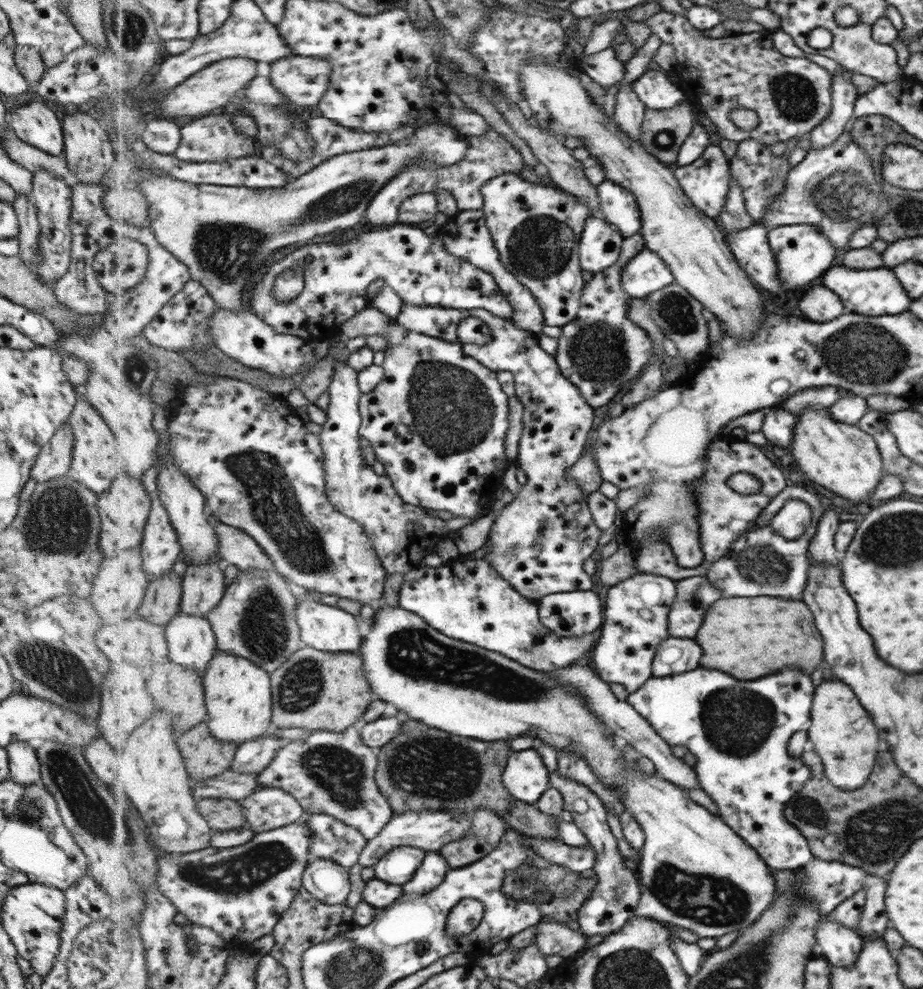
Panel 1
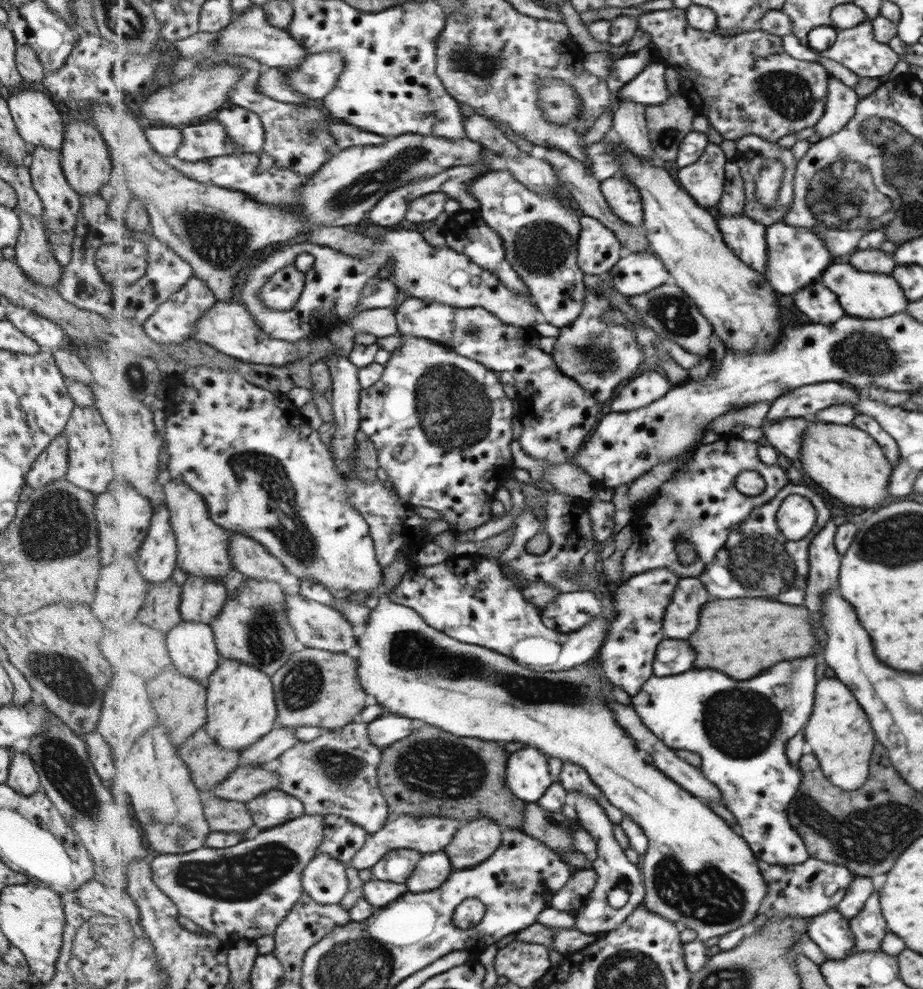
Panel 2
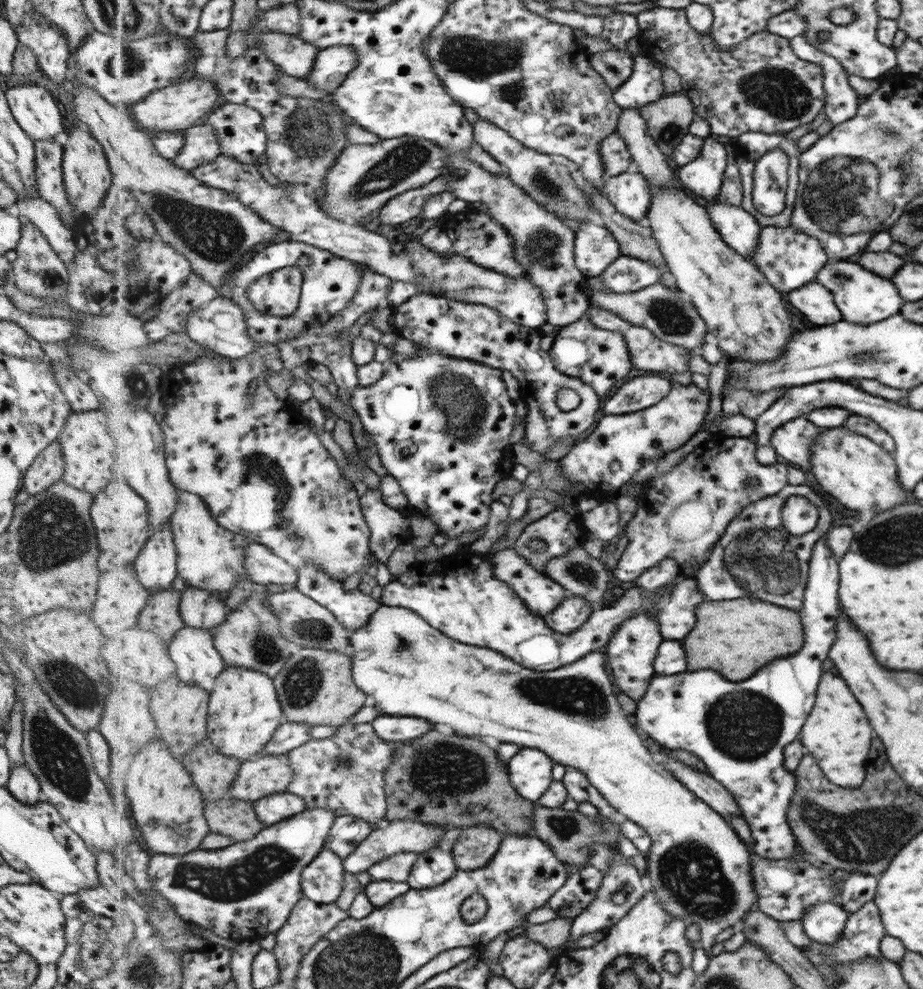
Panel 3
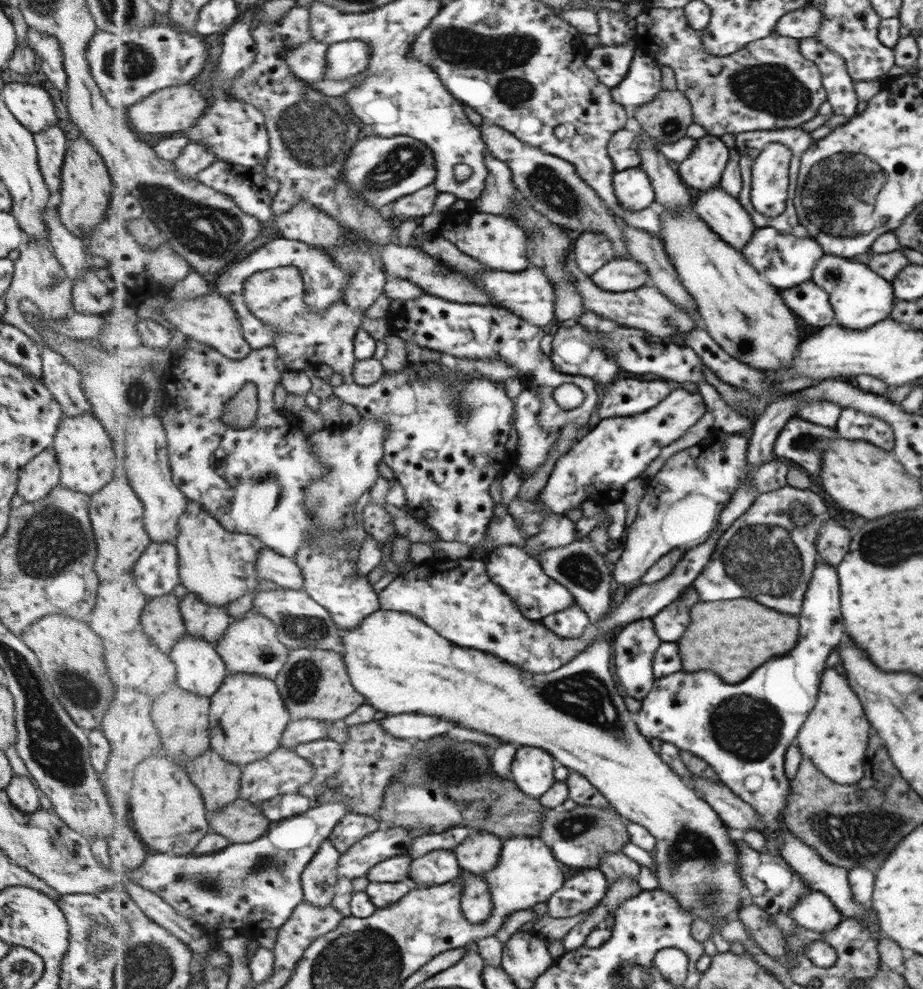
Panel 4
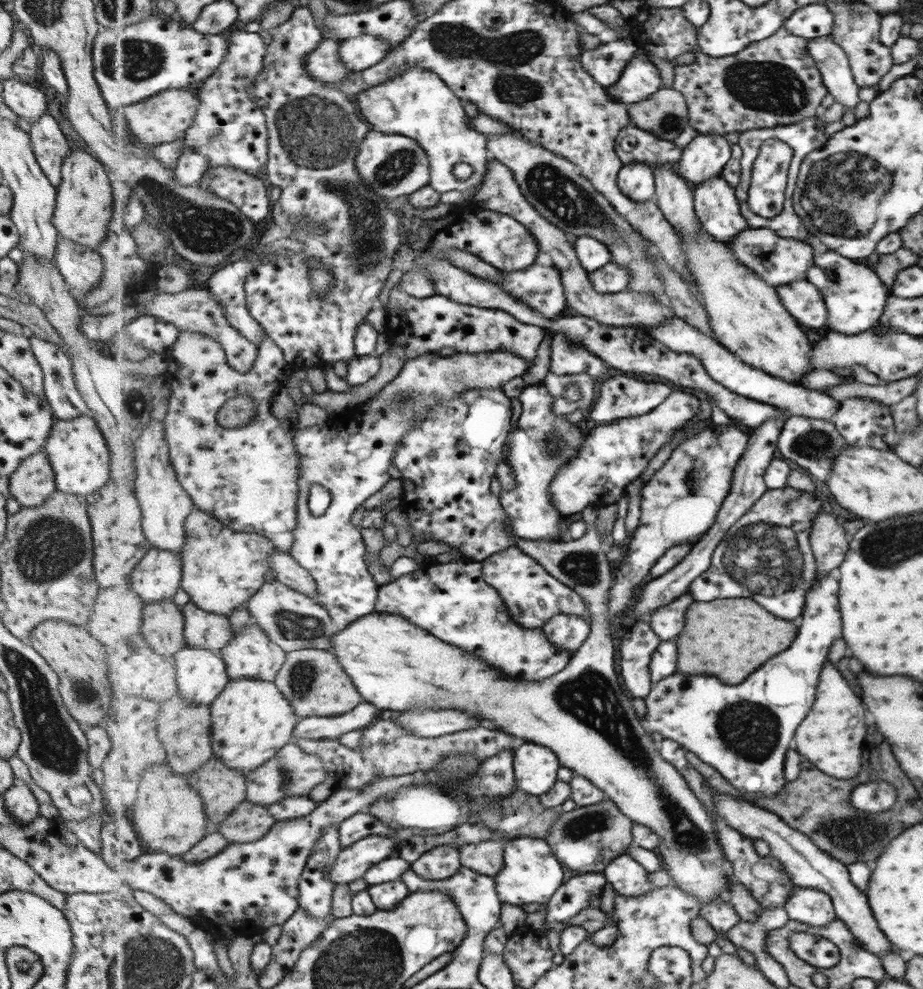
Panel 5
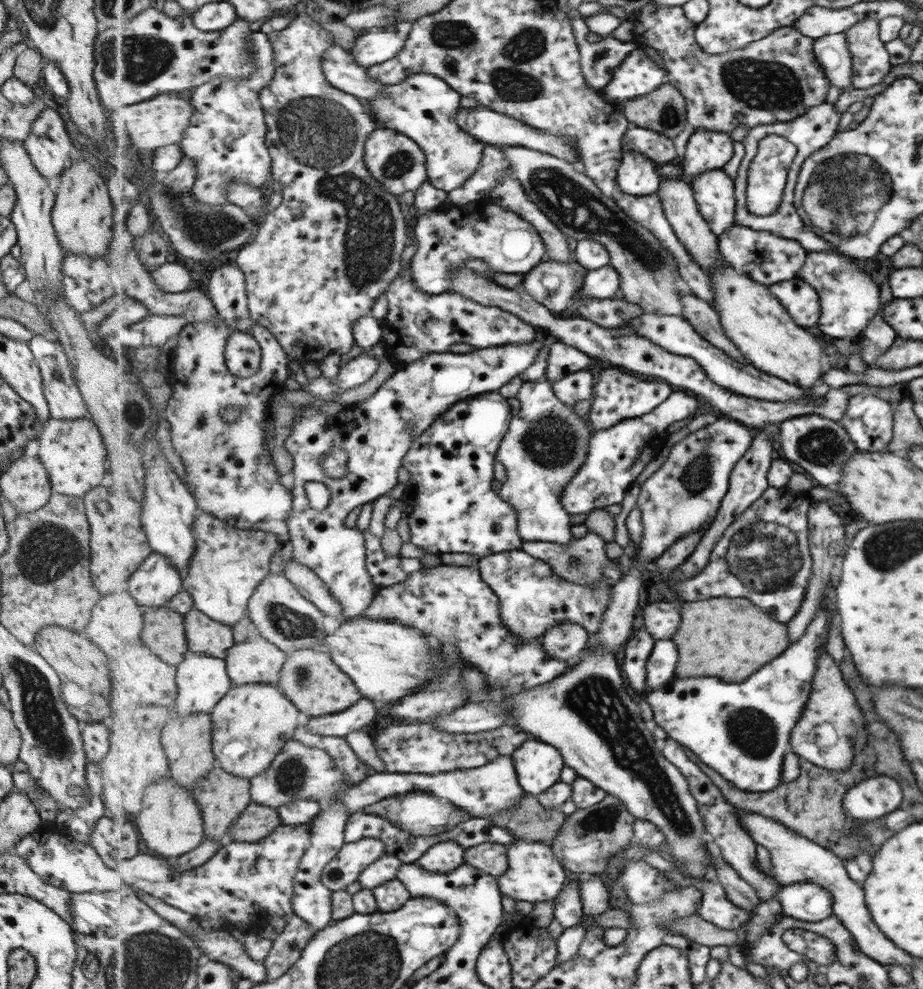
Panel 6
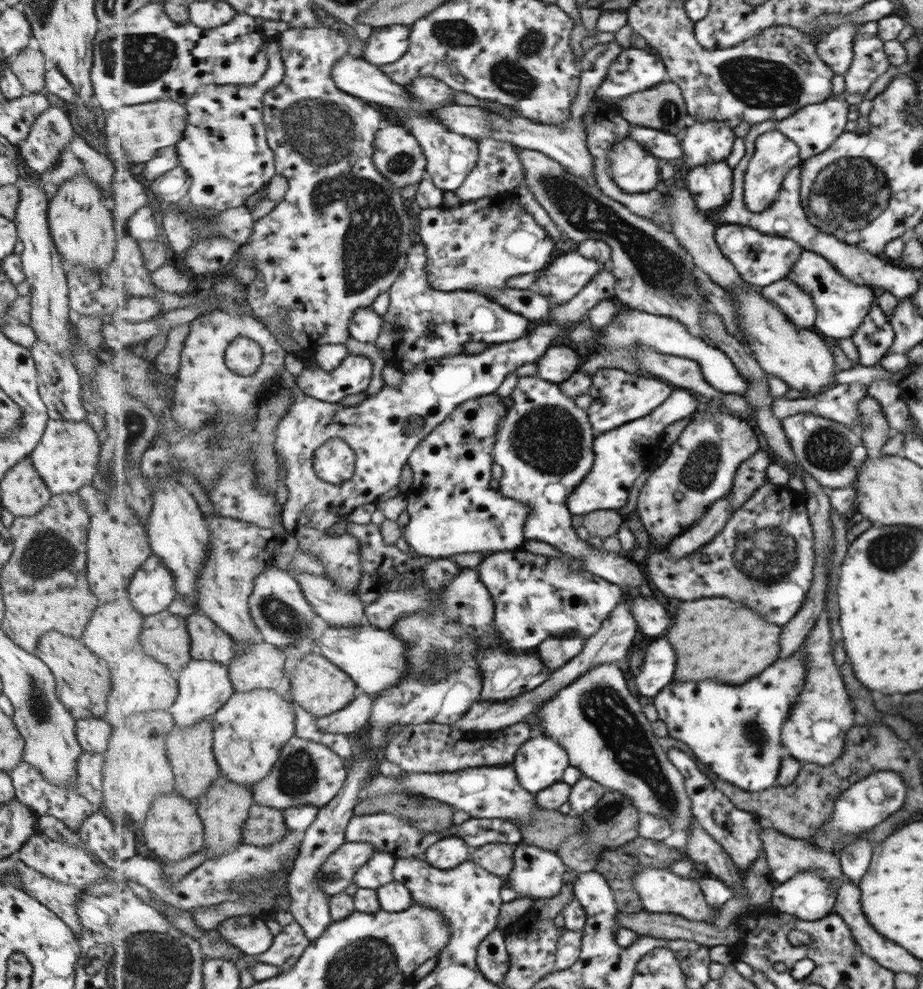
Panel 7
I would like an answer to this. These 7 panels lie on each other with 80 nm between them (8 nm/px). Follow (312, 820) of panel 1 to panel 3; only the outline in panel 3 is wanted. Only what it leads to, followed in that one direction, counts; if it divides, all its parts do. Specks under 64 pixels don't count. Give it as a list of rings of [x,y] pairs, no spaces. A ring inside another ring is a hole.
[[[352,815],[339,816],[333,823],[330,836],[326,839],[327,849],[343,860],[349,858],[375,830],[370,822]]]

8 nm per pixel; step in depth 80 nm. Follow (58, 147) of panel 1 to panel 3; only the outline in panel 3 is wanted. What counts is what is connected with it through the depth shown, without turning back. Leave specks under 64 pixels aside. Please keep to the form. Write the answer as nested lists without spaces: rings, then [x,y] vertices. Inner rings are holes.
[[[27,83],[9,88],[4,97],[15,122],[33,143],[62,131],[61,115],[47,90]]]

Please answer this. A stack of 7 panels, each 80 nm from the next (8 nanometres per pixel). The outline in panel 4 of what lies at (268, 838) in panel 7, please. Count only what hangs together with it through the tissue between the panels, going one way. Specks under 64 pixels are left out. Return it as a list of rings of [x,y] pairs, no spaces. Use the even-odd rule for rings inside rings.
[[[239,798],[211,815],[212,831],[225,836],[231,844],[249,843],[267,834],[271,820],[263,815],[261,806]]]

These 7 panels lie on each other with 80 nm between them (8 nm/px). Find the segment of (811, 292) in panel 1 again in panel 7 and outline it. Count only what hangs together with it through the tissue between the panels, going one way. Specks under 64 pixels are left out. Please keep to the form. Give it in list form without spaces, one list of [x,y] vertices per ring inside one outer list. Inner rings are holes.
[[[789,279],[761,288],[761,296],[779,306],[779,312],[797,328],[810,328],[814,325],[817,309],[811,296],[803,288],[795,286]]]

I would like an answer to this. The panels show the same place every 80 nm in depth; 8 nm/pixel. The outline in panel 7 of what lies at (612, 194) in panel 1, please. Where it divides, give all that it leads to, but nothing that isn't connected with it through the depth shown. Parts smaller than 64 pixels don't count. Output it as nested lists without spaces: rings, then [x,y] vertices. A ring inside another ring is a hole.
[[[631,136],[616,144],[610,162],[608,171],[625,192],[647,193],[664,187],[660,177],[662,161]]]

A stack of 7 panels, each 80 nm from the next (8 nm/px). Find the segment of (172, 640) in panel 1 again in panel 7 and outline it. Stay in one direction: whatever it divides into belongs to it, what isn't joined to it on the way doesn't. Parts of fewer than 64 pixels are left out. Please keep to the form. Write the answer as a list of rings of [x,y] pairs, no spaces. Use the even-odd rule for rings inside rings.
[[[191,659],[179,673],[178,699],[171,707],[176,724],[182,727],[212,719],[214,714],[233,696],[234,684],[230,677],[229,667],[214,660]]]

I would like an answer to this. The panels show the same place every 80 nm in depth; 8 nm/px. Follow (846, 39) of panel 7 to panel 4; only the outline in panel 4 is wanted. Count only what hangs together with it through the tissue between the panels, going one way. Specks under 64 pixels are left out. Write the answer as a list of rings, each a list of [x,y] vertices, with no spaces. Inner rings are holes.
[[[814,37],[799,40],[799,51],[821,71],[822,88],[827,92],[827,102],[832,112],[837,116],[855,115],[858,100],[843,59],[819,44]]]

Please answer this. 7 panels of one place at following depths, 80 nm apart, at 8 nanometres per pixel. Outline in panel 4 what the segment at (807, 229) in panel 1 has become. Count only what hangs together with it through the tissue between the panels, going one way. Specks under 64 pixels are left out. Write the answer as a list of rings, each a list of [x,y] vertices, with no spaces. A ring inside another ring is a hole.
[[[765,226],[756,229],[750,244],[741,252],[771,285],[781,290],[798,287],[799,284],[810,281],[814,267],[824,255],[821,245],[811,237],[787,236],[785,233],[780,233],[779,229]]]

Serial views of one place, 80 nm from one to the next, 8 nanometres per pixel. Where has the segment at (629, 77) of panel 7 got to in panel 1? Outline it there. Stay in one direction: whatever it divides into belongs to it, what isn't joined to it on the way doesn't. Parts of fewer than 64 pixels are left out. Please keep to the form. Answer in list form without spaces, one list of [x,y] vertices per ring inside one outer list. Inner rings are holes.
[[[652,67],[633,82],[633,90],[648,108],[668,110],[687,99],[685,92],[677,86],[676,82],[670,80],[668,75],[669,73],[663,74]]]

